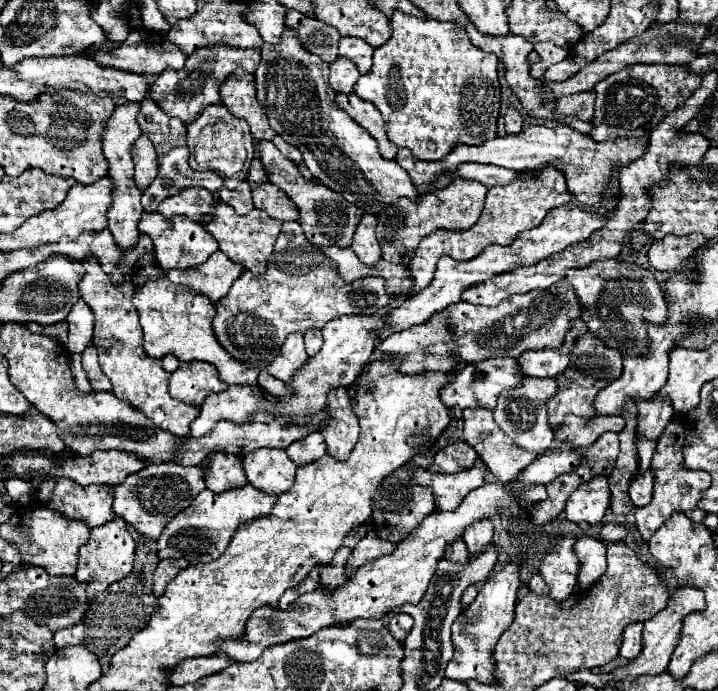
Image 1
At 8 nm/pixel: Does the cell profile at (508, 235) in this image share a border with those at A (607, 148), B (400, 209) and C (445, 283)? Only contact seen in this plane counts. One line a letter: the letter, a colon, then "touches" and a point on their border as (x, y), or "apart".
A: touches (559, 172)
B: touches (449, 229)
C: touches (487, 246)

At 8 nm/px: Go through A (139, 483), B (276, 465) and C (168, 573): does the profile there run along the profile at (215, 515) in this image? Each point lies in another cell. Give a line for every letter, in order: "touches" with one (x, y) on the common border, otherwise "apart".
A: touches (179, 512)
B: touches (261, 490)
C: touches (178, 558)

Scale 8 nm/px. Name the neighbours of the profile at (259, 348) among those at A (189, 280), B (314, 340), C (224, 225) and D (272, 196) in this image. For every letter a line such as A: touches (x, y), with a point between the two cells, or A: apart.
A: touches (229, 287)
B: touches (312, 328)
C: touches (266, 267)
D: touches (291, 220)

